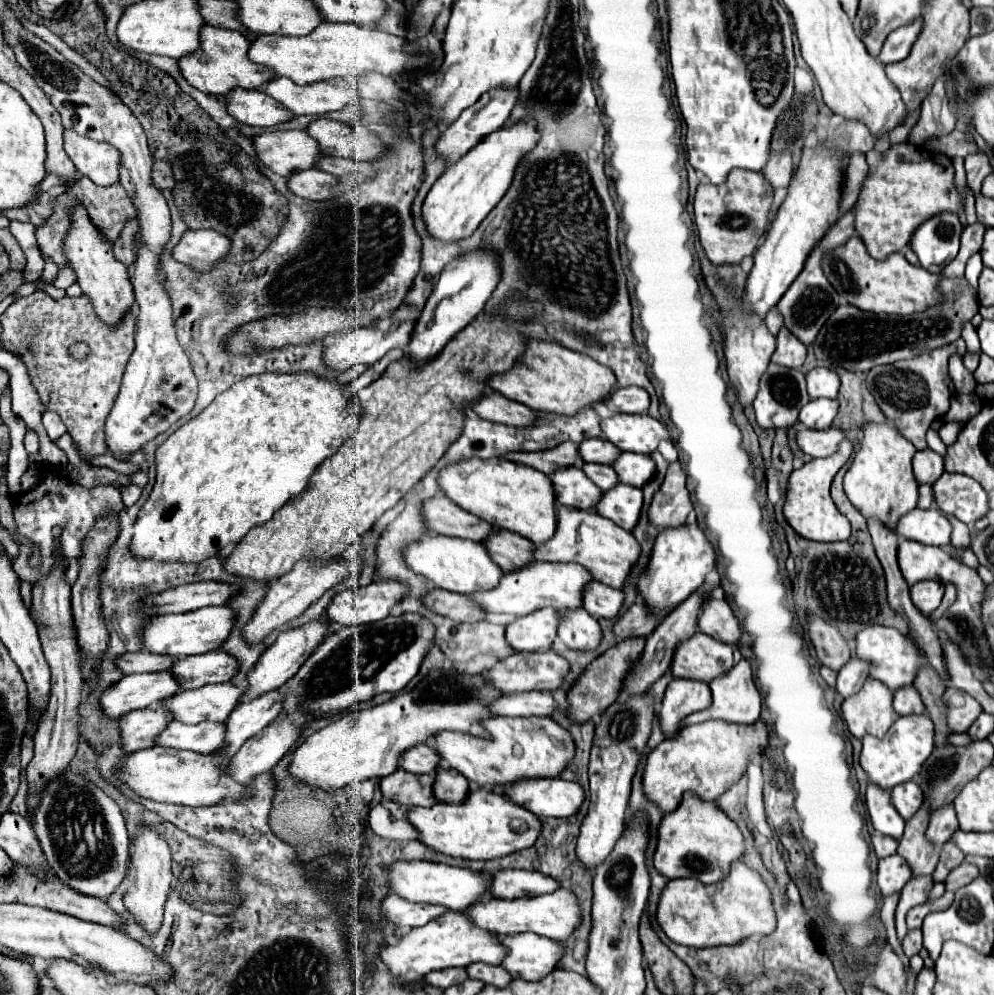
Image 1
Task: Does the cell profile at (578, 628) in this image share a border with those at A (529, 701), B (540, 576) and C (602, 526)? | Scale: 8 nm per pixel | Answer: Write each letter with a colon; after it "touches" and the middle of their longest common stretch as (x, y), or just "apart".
A: apart
B: touches (571, 609)
C: apart

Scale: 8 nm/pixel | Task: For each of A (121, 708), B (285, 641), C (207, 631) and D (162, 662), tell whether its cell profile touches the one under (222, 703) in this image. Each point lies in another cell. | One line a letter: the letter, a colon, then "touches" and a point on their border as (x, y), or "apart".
A: touches (170, 696)
B: touches (242, 695)
C: apart
D: apart

